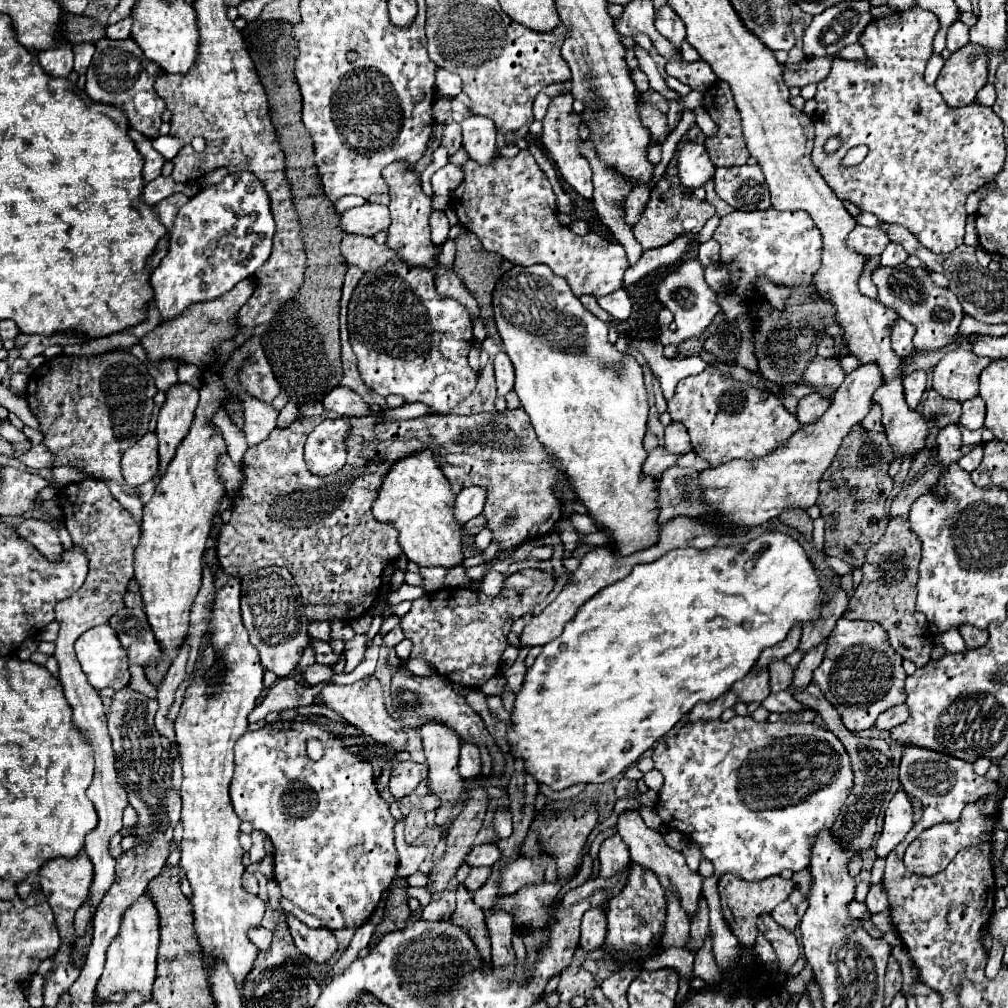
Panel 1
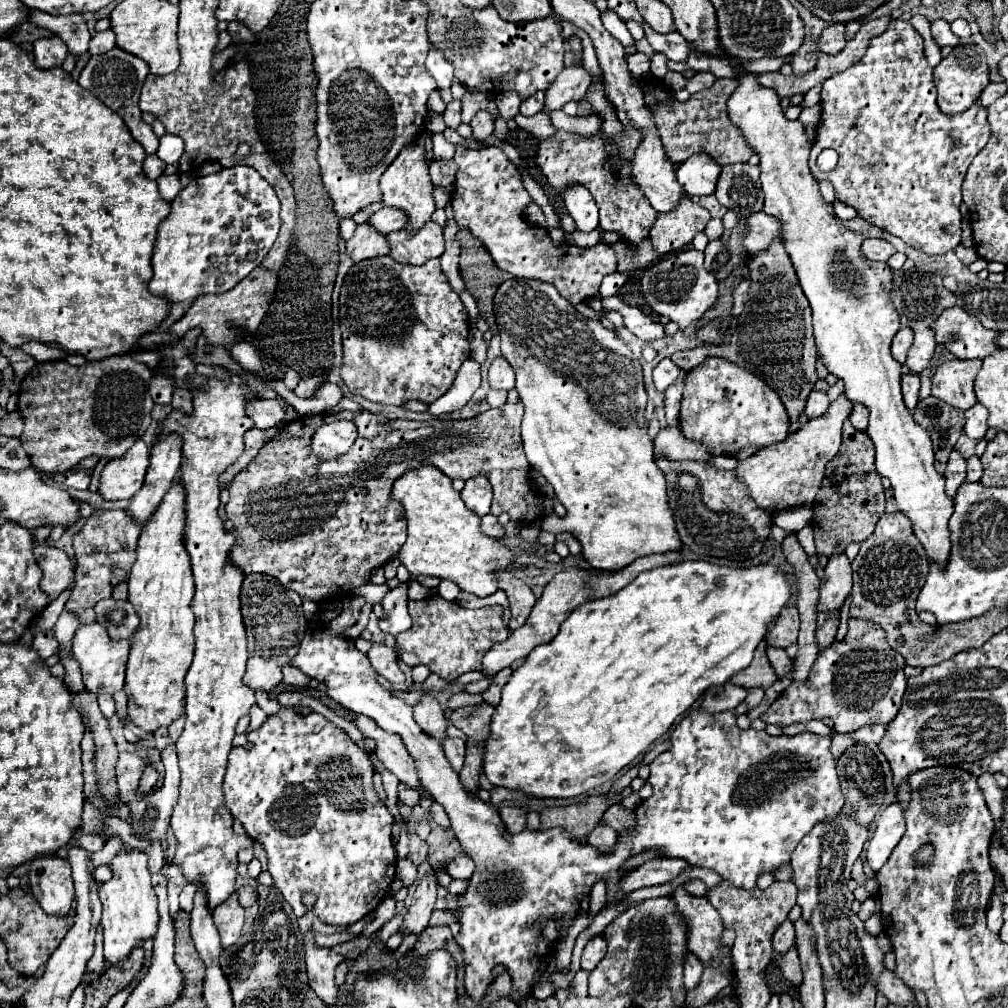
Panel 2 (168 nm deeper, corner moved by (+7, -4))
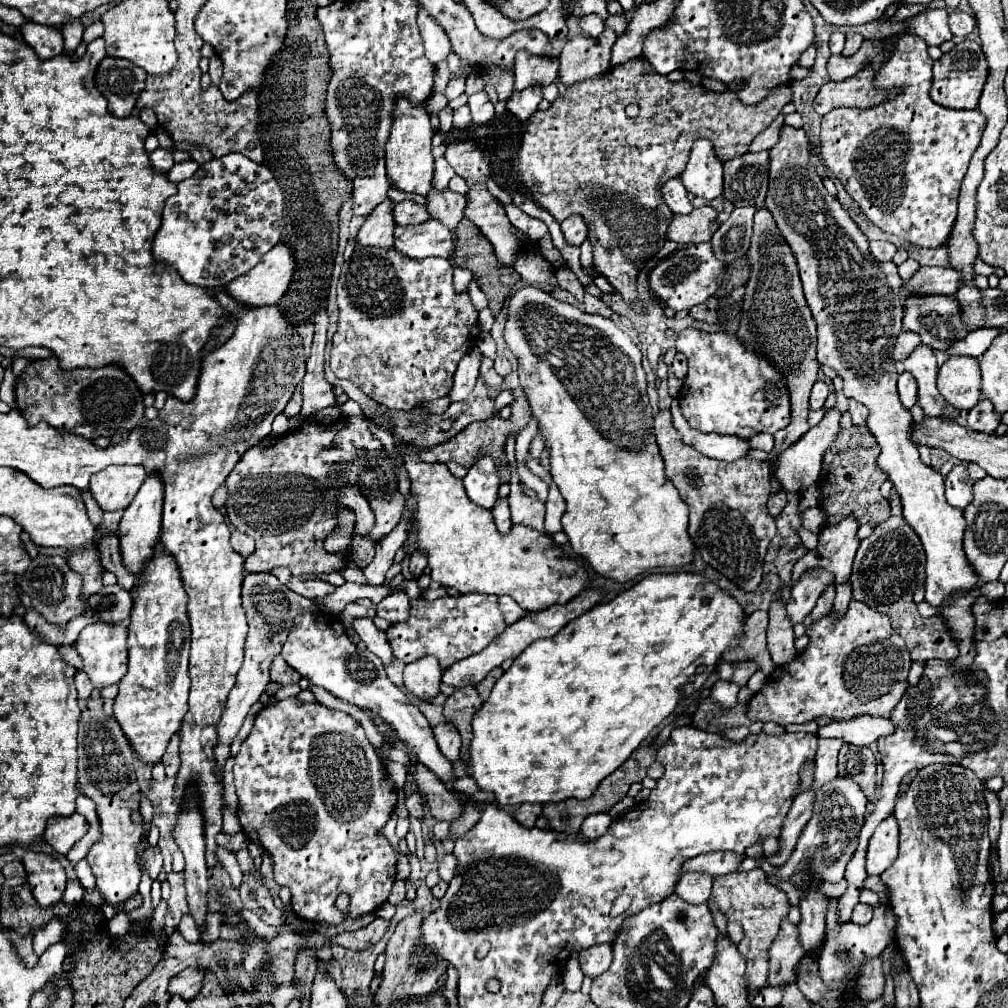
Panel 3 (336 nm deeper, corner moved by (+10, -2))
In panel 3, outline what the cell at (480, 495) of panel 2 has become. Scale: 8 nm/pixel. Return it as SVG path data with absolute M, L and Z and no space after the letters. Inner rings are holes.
M491 458L479 460L473 468L469 468L463 478L465 492L469 500L479 504L481 508L493 508L499 490L499 478L495 474L495 462Z

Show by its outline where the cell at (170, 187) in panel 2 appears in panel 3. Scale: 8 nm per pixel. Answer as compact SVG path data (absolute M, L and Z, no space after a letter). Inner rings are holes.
M187 160L187 162L181 162L181 164L175 164L169 172L167 172L167 178L169 182L173 184L179 184L181 180L187 180L189 176L193 176L193 172L199 168L199 164L195 160Z

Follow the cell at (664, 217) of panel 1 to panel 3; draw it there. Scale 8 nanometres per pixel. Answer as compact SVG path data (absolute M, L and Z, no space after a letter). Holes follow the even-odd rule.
M701 206L691 214L675 214L667 228L667 238L677 244L709 242L717 228L717 212L711 206Z

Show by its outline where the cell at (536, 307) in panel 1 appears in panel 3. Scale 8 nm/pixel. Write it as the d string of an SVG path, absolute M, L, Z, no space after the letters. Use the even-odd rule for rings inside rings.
M525 286L509 298L509 314L505 320L503 340L505 340L507 348L511 348L511 352L519 360L519 380L521 380L523 392L531 404L531 414L537 420L537 430L543 438L545 450L549 452L549 466L551 466L553 482L557 484L559 492L563 494L563 498L567 502L567 510L561 518L561 524L563 524L563 532L567 534L569 544L575 550L575 554L583 556L595 568L595 572L599 572L605 578L613 578L617 582L627 582L627 580L635 578L637 574L647 572L655 566L689 564L693 558L693 542L687 534L689 508L679 498L677 488L671 484L671 480L663 472L663 460L659 456L659 448L657 448L655 436L653 436L653 414L651 414L651 404L647 400L647 380L645 380L645 372L641 368L641 352L633 344L633 340L623 330L619 330L615 326L615 322L611 322L599 314L579 312L579 308L559 302L535 286Z

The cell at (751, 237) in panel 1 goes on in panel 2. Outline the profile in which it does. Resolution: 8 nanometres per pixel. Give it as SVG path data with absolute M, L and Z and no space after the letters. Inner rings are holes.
M756 212L756 214L748 216L744 220L744 224L748 226L748 234L744 236L744 248L748 254L766 250L768 244L772 242L772 238L780 236L780 224L764 212Z

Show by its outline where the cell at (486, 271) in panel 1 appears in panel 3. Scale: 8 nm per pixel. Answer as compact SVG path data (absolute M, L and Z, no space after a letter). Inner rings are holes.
M463 218L457 226L457 246L455 246L455 254L453 254L453 260L459 268L467 268L473 272L473 278L477 280L479 288L485 292L487 300L489 300L489 308L493 312L493 316L497 316L503 308L503 302L505 298L509 296L509 292L513 290L513 286L517 284L517 280L521 280L521 276L513 270L513 268L507 268L503 266L497 258L495 258L495 252L493 252L493 246L489 244L489 240L479 232L479 228Z

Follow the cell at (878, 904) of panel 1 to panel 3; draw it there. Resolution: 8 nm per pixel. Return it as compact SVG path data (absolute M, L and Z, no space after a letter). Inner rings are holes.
M857 904L857 908L853 910L851 920L855 924L867 924L871 920L871 916L873 916L873 906L869 906L869 904Z

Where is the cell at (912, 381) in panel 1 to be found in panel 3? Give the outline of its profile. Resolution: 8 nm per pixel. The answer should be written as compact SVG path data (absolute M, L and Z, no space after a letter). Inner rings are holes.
M903 372L899 376L899 396L901 396L901 404L907 410L917 402L917 382L915 382L913 374Z

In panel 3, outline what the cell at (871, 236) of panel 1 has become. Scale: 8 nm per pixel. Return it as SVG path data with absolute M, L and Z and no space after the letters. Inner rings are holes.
M871 242L869 244L869 252L873 254L875 260L879 262L891 262L893 254L897 252L897 246L891 242Z

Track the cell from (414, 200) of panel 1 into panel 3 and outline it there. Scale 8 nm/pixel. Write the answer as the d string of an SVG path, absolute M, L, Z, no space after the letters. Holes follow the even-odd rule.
M397 100L393 112L391 136L385 146L387 158L387 178L393 188L401 192L415 192L427 196L433 186L433 156L431 156L431 138L433 130L429 124L429 116L425 112L425 104L409 104L407 100Z

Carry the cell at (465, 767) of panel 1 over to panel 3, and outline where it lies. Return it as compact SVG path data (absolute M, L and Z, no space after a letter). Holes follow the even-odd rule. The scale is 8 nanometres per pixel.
M439 724L433 728L433 734L435 734L435 740L437 740L437 746L441 748L441 754L455 762L459 758L459 750L461 750L461 738L459 738L459 732L457 728L453 728L453 724Z

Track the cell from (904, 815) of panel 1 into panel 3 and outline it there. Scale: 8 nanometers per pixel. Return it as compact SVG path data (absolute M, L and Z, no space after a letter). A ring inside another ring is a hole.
M887 816L873 832L867 848L867 874L883 874L897 858L899 826L895 816Z

